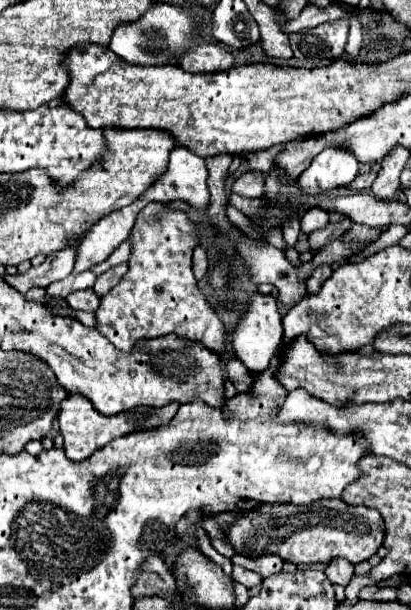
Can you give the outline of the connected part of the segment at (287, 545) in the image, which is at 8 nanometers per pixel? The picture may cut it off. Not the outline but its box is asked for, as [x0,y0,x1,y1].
[229,499,385,565]

